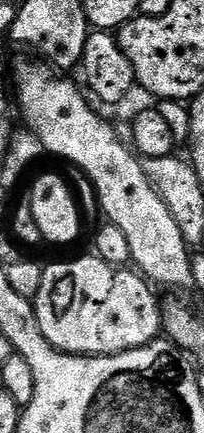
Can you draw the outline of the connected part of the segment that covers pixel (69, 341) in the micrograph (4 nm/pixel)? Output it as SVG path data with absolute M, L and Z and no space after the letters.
M96 255L46 264L44 270L35 312L41 334L56 349L79 357L110 357L158 340L163 329L162 306L157 305L150 282L140 272L114 267Z

